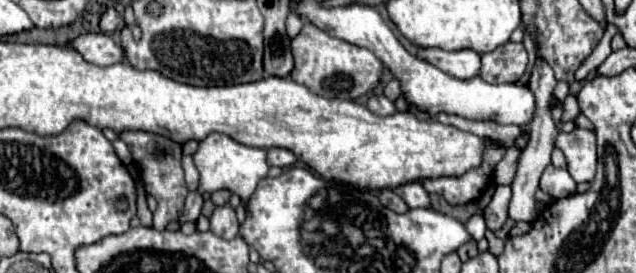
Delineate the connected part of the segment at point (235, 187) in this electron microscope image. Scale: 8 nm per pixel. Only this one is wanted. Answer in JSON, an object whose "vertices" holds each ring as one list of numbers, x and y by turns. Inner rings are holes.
{"vertices":[[209,134,205,140,199,142,197,152,193,154,193,162,199,170,199,187,197,191,190,192,185,201,184,211,180,217,180,223,195,222,201,215,205,192,217,192,217,190,229,190,233,194,239,194,243,202,249,200,249,196,255,192,257,182,267,176,269,164,267,164,267,150,263,148,251,148,235,142,233,138,225,134]]}

